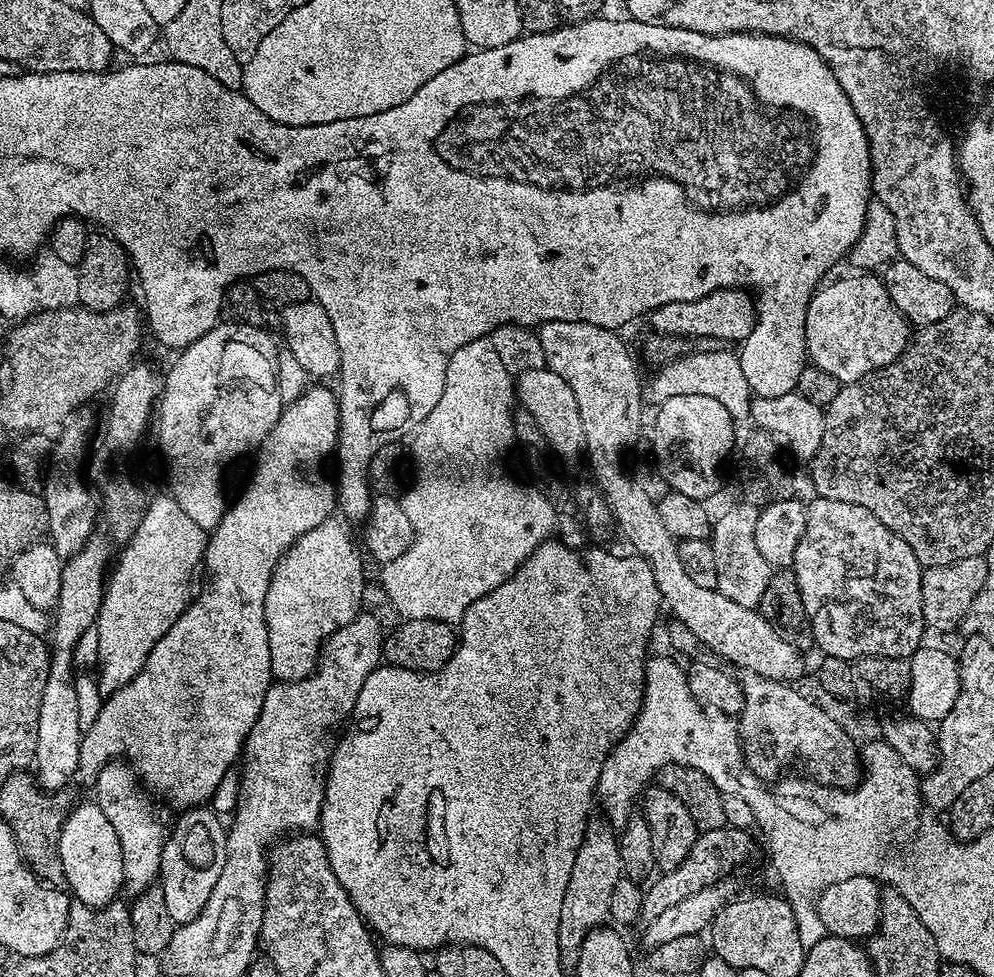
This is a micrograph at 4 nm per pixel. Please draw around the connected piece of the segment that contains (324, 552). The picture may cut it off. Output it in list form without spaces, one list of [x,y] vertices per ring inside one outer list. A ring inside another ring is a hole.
[[[329,518],[302,534],[288,547],[270,578],[270,590],[266,590],[266,630],[270,638],[270,666],[277,681],[309,676],[320,663],[324,643],[362,611],[362,552],[343,526],[339,519]]]

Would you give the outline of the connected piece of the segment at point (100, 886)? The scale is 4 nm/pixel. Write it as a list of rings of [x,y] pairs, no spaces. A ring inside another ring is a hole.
[[[94,802],[80,805],[67,815],[59,840],[60,864],[64,880],[69,884],[73,897],[88,907],[104,907],[113,903],[123,889],[122,846],[114,826],[106,819],[100,807]]]

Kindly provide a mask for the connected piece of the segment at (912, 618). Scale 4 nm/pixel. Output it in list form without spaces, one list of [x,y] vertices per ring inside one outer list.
[[[816,496],[807,501],[806,530],[802,534],[802,542],[798,542],[798,550],[794,550],[794,562],[791,569],[796,573],[798,590],[802,590],[802,606],[806,606],[806,614],[812,623],[812,639],[817,649],[821,648],[824,656],[833,656],[853,662],[862,659],[863,656],[885,656],[886,658],[898,658],[899,656],[911,658],[925,643],[924,632],[926,625],[922,614],[922,578],[920,573],[922,566],[918,558],[914,558],[914,550],[901,536],[894,534],[870,510],[862,506],[854,506],[850,502],[842,502],[834,498],[822,498]]]

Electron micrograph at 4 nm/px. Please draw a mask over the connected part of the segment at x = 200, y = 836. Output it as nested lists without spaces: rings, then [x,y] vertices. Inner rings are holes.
[[[197,806],[181,816],[184,817],[173,828],[171,825],[160,855],[160,880],[164,885],[166,907],[178,926],[189,924],[202,906],[206,906],[206,898],[210,898],[210,890],[214,890],[218,874],[222,874],[228,841],[225,821],[220,821],[221,817],[207,807]]]

